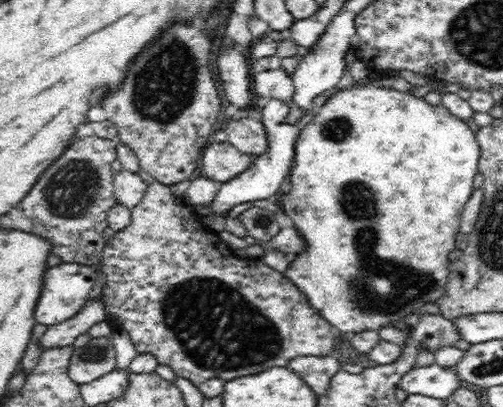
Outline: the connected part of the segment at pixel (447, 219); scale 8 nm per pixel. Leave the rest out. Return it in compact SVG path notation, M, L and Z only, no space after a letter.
M365 78L355 81L351 86L334 89L320 109L315 111L313 121L300 131L294 145L294 165L288 179L292 188L282 194L282 210L294 222L295 230L305 241L305 248L289 263L285 276L307 297L312 309L315 309L332 327L341 333L360 333L370 330L379 332L383 327L394 325L419 311L426 303L436 303L446 293L448 283L448 255L456 245L456 233L460 227L462 207L474 191L474 175L479 172L478 160L480 145L475 133L469 129L465 120L452 115L442 105L429 105L423 98L418 99L410 92L403 93L395 89L378 85L375 79Z

